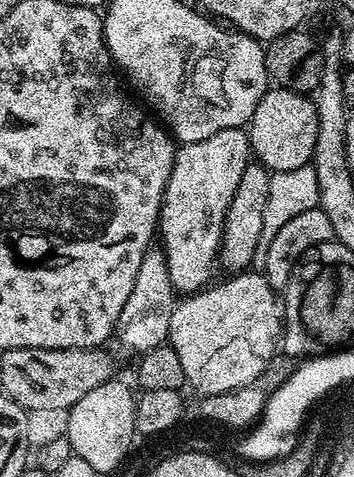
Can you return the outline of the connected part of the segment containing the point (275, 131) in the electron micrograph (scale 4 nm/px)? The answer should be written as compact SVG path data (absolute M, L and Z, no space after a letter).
M270 88L261 97L259 104L255 104L255 112L249 117L247 123L249 149L252 157L272 173L288 172L291 169L302 168L303 165L312 163L318 127L319 116L316 115L316 104L310 95L300 94L294 90Z

